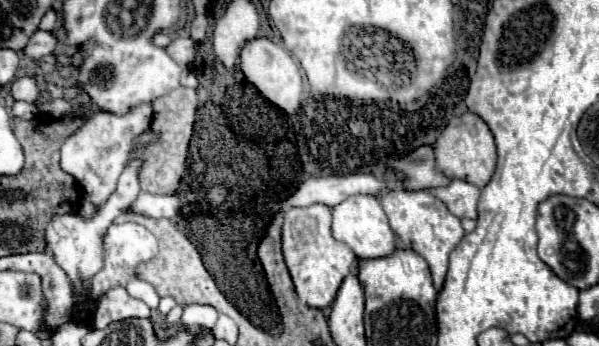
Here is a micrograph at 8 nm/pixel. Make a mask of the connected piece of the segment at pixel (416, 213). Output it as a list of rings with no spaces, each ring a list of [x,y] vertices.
[[[392,189],[382,197],[382,207],[388,215],[392,229],[400,237],[400,241],[428,261],[432,279],[434,279],[434,287],[440,289],[444,283],[444,277],[446,277],[446,269],[448,269],[448,255],[464,237],[460,219],[454,217],[446,209],[446,205],[440,199],[436,199],[434,195],[430,195],[428,191]]]

